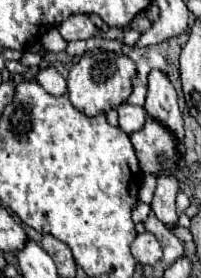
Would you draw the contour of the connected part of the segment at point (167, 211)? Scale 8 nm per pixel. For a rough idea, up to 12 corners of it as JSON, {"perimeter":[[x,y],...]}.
{"perimeter":[[174,174],[156,176],[152,210],[166,226],[178,224]]}

